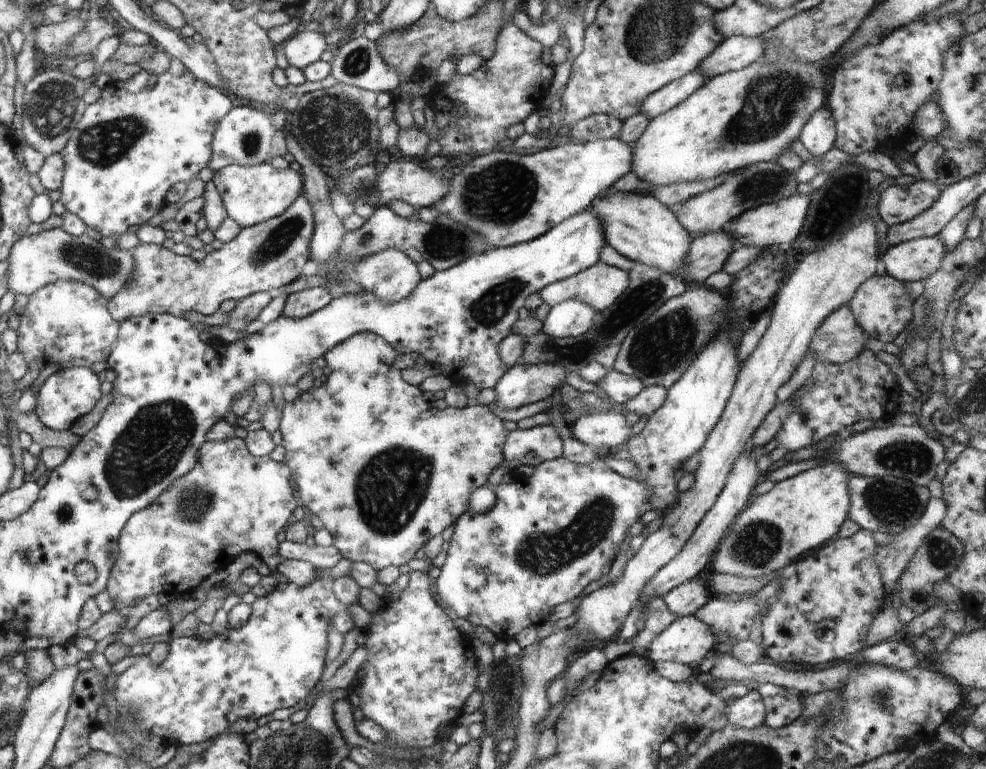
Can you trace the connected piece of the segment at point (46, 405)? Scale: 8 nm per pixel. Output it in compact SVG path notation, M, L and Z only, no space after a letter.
M88 367L60 369L50 375L38 392L35 413L48 427L55 431L67 431L74 420L88 414L100 400L100 380Z

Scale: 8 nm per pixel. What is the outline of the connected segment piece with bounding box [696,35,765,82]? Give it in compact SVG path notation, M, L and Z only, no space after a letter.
M733 36L722 40L722 42L697 66L696 70L705 78L705 82L715 76L739 71L758 61L765 51L765 42L760 37Z

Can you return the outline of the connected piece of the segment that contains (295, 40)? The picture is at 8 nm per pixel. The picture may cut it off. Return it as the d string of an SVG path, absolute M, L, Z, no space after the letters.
M321 31L296 32L284 42L283 47L289 64L303 69L320 60L320 55L326 50L326 39Z

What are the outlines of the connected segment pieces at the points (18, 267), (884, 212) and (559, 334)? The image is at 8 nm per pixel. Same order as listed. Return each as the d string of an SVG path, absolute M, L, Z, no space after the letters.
M50 228L35 235L24 236L12 245L7 261L7 290L15 295L32 296L40 287L56 281L76 281L92 285L111 300L135 275L134 254L117 246L104 248L100 242L80 235L73 237L64 229Z
M926 179L901 181L881 192L877 208L882 220L891 227L922 214L936 202L941 191L937 183Z
M570 299L551 307L542 329L557 339L577 337L588 332L594 325L595 310L583 302Z

